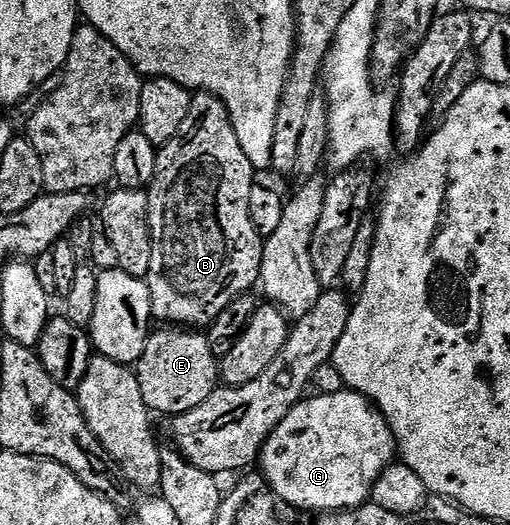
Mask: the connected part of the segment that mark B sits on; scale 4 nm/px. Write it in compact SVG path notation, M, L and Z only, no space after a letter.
M194 94L181 130L182 134L158 150L155 177L147 188L153 238L147 282L154 320L162 319L165 325L208 325L235 297L252 292L261 278L263 240L255 225L251 225L249 208L255 172L251 161L247 161L247 153L243 153L243 145L239 145L239 137L235 137L235 125L231 125L227 105L219 97Z

